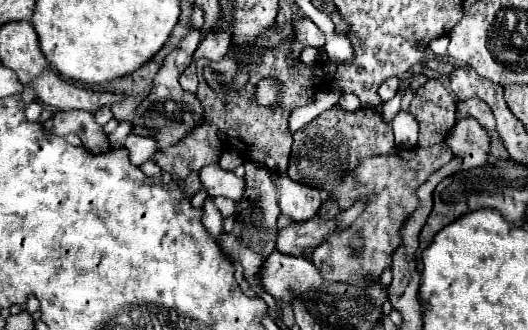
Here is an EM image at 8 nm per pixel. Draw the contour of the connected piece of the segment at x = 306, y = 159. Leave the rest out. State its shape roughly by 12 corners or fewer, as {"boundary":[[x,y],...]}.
{"boundary":[[332,106],[294,134],[288,178],[326,190],[394,134]]}

